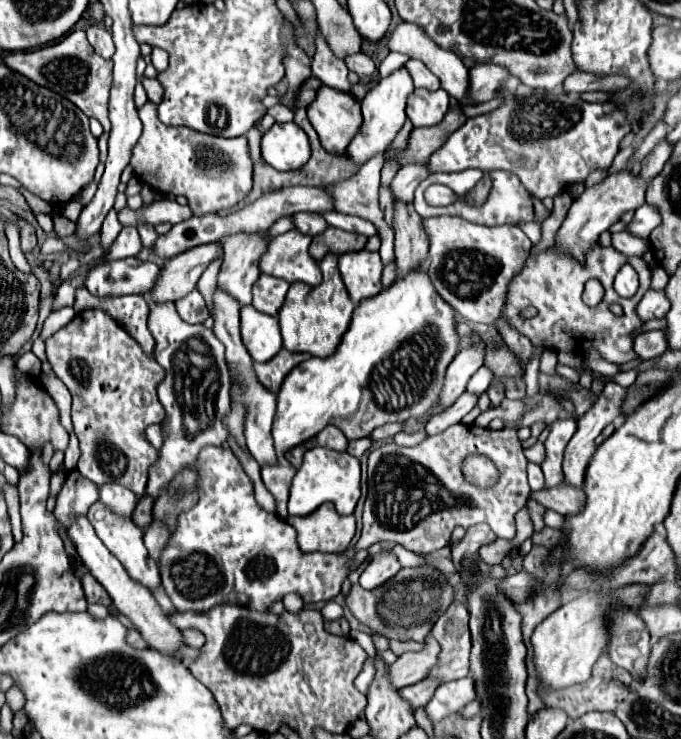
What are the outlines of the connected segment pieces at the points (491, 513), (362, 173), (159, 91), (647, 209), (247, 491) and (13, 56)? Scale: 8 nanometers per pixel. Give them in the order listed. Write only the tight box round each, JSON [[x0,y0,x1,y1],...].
[[355,424,531,554],[327,154,395,264],[141,78,163,104],[627,204,661,238],[159,446,351,612],[3,30,111,132]]

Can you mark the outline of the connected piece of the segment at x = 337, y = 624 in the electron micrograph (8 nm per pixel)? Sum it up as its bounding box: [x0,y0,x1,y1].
[325,618,349,638]

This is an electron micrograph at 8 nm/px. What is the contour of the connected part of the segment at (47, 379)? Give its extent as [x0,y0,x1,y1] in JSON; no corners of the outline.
[41,374,73,434]

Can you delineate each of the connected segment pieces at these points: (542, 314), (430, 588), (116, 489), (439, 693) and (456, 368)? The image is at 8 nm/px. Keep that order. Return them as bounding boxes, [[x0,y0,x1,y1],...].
[[501,242,651,364],[347,566,453,642],[99,484,137,518],[427,676,475,722],[439,342,485,408]]

